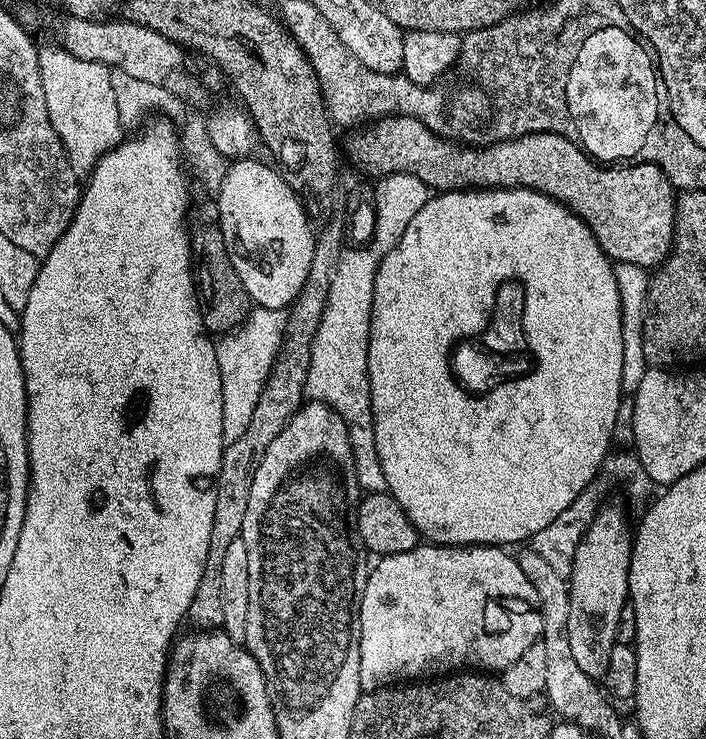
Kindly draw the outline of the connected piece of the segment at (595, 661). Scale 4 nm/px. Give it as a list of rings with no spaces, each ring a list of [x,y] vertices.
[[[609,506],[601,507],[600,511],[596,513],[596,517],[592,519],[591,526],[585,530],[583,538],[578,542],[578,550],[574,554],[574,562],[572,563],[572,573],[566,577],[568,581],[568,589],[570,590],[570,622],[568,623],[568,629],[570,630],[570,651],[574,653],[574,658],[578,661],[579,668],[582,669],[583,673],[587,674],[591,680],[599,681],[606,674],[606,666],[610,666],[610,650],[616,642],[616,631],[618,630],[618,614],[622,614],[622,606],[629,603],[630,597],[628,595],[628,567],[630,566],[630,558],[632,557],[632,541],[634,539],[633,533],[630,531],[630,524],[628,528],[628,520],[624,517],[624,512],[620,508],[608,508]]]

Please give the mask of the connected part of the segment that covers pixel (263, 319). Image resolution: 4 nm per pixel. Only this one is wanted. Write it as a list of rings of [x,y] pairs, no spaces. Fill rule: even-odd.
[[[256,306],[237,328],[223,333],[215,341],[218,370],[222,374],[222,438],[225,444],[240,437],[246,426],[250,426],[250,418],[254,418],[258,394],[262,394],[284,342],[285,323],[286,316],[281,309]]]

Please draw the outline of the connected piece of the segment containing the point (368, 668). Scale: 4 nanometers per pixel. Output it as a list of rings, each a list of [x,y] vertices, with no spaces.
[[[421,542],[414,550],[406,550],[406,554],[390,554],[379,557],[371,565],[366,578],[366,590],[362,590],[360,603],[360,679],[361,693],[374,692],[378,688],[389,687],[399,676],[411,675],[422,670],[448,668],[448,665],[463,664],[465,668],[481,670],[490,674],[503,673],[510,662],[514,662],[522,654],[526,646],[537,643],[542,634],[542,610],[538,602],[538,594],[526,574],[522,574],[522,566],[518,566],[516,556],[500,546],[441,546],[431,542]]]

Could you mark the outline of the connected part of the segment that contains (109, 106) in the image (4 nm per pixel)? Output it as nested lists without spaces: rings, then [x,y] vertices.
[[[60,46],[41,47],[38,59],[50,122],[64,143],[74,174],[87,178],[92,175],[92,167],[122,139],[113,69],[96,61],[83,61]]]

